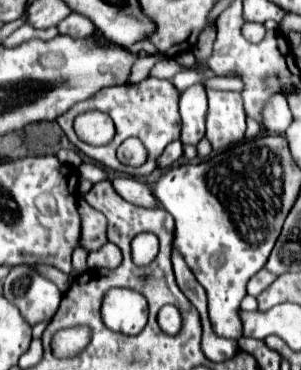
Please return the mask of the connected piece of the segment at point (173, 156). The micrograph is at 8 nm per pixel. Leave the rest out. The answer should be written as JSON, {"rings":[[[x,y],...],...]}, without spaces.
{"rings":[[[172,141],[172,143],[164,149],[164,153],[158,157],[158,167],[166,169],[166,167],[170,167],[174,161],[178,161],[180,157],[182,157],[182,143],[180,143],[180,141]]]}

